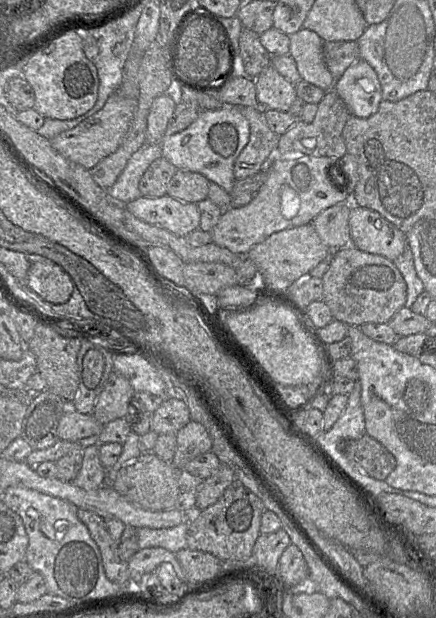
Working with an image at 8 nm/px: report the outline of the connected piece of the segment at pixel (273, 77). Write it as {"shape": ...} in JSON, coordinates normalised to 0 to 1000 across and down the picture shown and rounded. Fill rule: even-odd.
{"shape":[[[615,105],[583,126],[587,159],[622,178],[661,181],[681,157],[677,138],[658,131],[624,107]]]}

